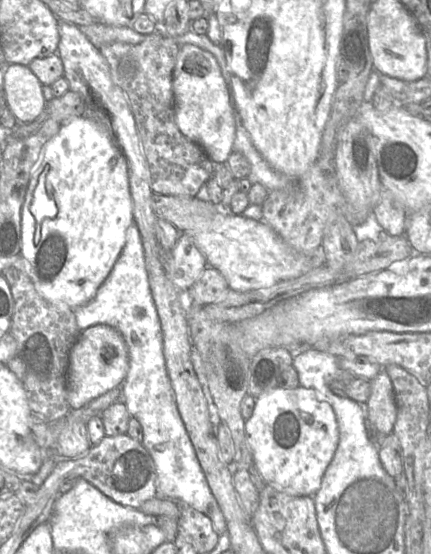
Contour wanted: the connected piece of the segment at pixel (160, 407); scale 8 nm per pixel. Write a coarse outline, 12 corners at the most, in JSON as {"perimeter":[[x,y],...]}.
{"perimeter":[[134,222],[109,275],[75,308],[115,328],[122,402],[142,427],[156,498],[224,514],[178,411]]}

